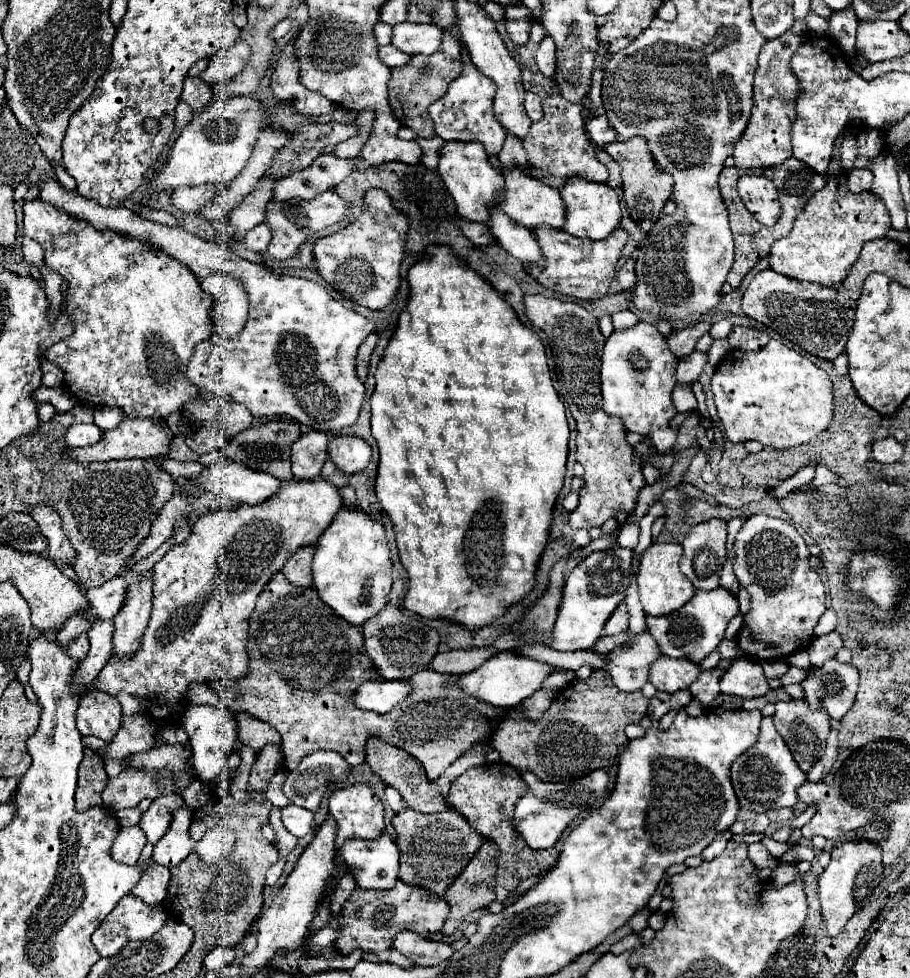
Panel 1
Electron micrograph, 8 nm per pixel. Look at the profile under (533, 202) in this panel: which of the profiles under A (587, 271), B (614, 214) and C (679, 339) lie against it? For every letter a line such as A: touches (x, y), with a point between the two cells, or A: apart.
A: touches (548, 225)
B: touches (565, 207)
C: apart

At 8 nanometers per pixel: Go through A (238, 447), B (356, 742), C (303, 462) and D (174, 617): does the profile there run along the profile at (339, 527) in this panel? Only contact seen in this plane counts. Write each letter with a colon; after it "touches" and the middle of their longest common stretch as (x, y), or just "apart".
A: apart
B: touches (333, 610)
C: apart
D: touches (329, 524)

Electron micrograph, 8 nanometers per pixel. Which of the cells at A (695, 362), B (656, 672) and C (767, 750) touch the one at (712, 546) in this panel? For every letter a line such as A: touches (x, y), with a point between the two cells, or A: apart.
A: apart
B: apart
C: apart

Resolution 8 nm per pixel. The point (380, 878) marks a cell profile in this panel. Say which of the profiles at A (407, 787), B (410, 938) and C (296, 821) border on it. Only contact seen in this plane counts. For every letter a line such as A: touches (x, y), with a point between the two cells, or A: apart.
A: apart
B: apart
C: apart

